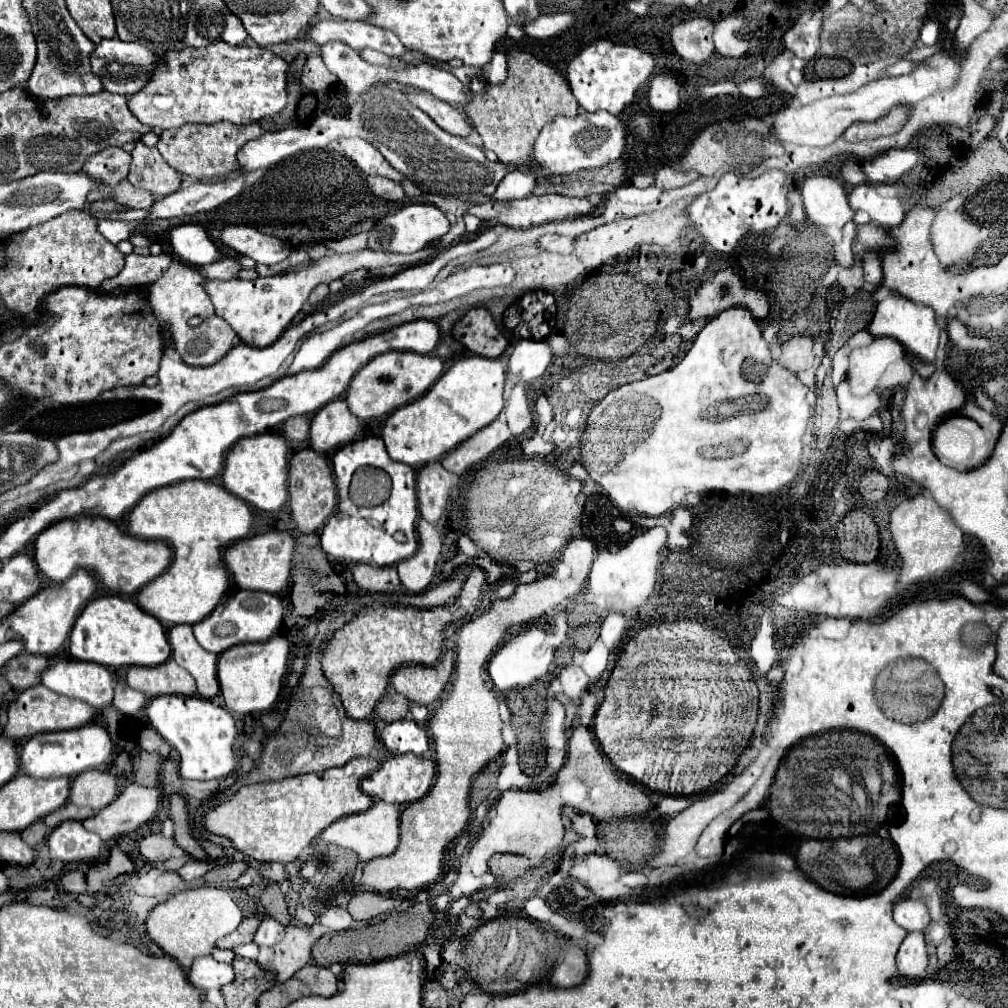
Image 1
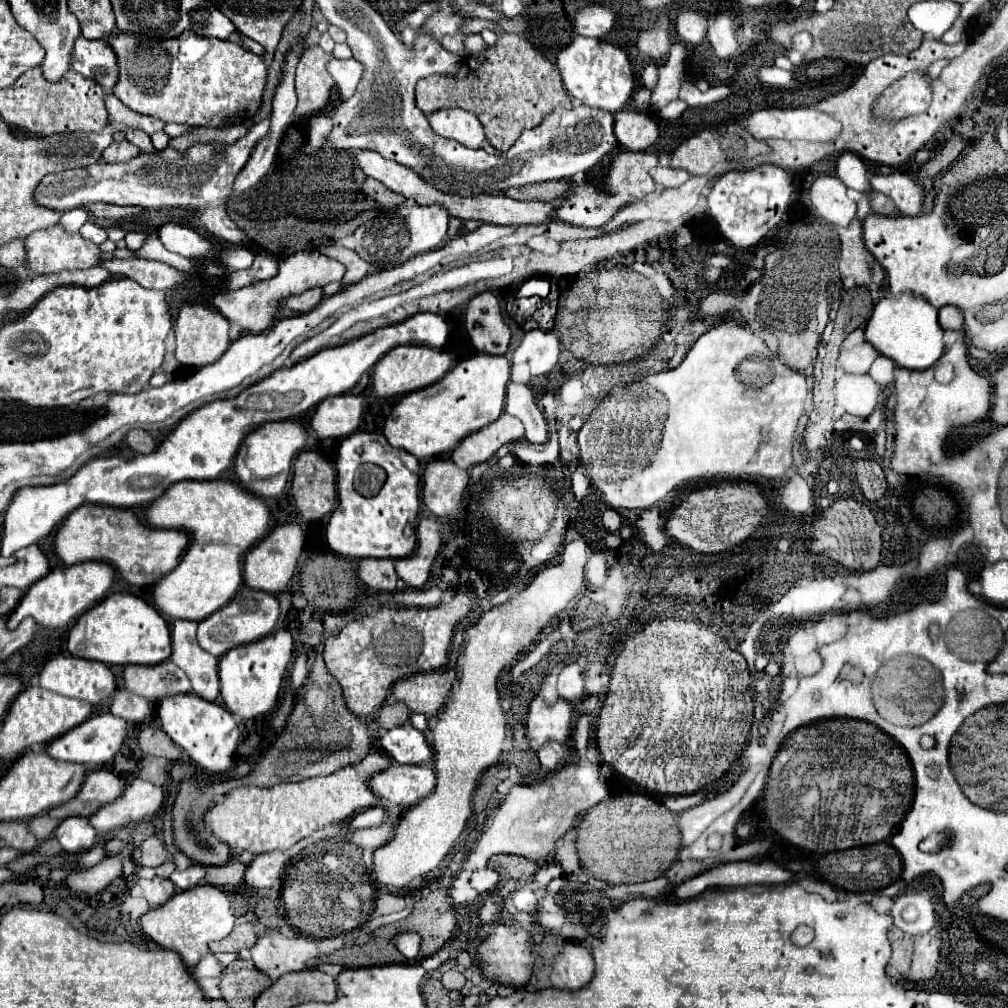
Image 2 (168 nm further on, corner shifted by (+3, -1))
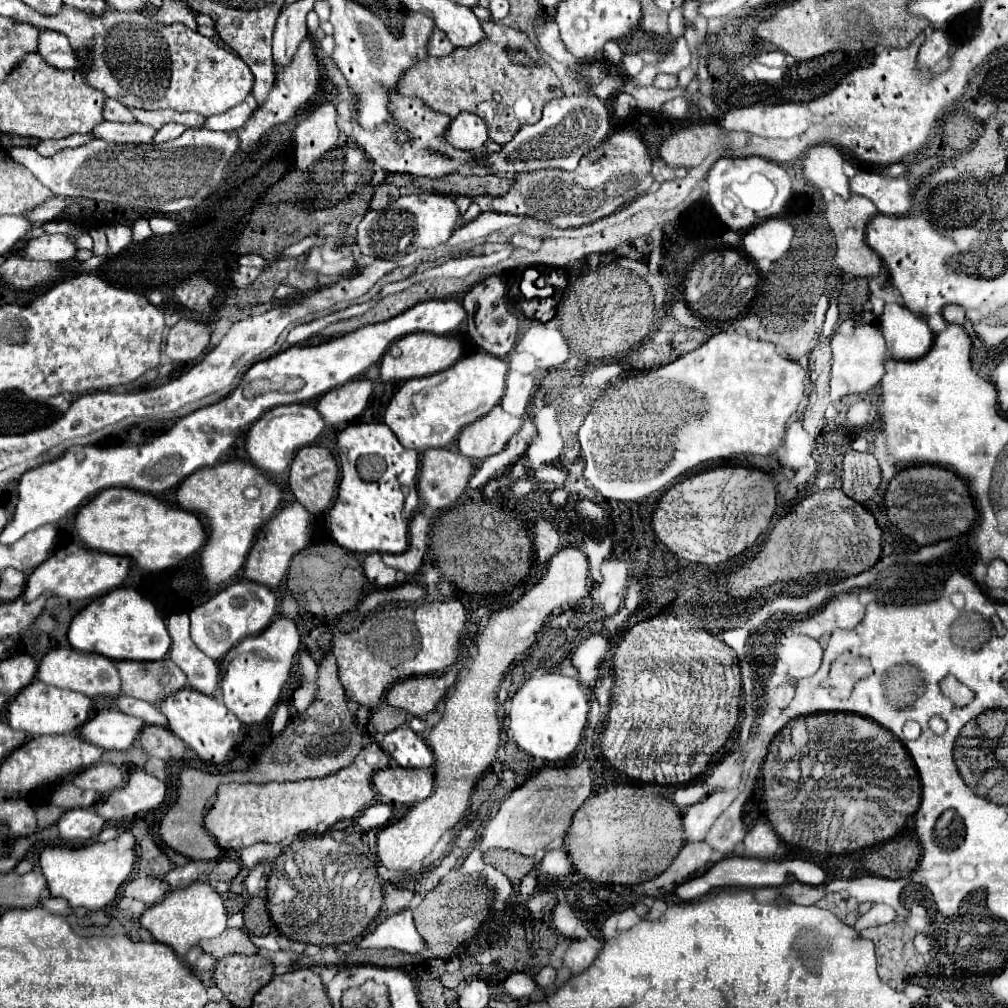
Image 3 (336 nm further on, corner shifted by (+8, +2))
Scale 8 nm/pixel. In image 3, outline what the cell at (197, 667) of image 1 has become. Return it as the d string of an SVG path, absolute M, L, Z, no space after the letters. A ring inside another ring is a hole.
M172 614L168 618L168 632L172 638L170 658L186 674L188 686L208 696L214 694L218 686L218 662L208 658L192 642L188 632L188 614Z

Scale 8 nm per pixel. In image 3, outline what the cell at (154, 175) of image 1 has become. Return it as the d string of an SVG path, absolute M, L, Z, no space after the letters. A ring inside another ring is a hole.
M108 98L106 104L104 104L104 120L120 122L120 124L132 124L134 116L130 114L130 110L126 106L122 106L120 102Z

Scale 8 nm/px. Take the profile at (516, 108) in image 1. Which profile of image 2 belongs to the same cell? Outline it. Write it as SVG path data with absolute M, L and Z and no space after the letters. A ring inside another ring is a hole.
M507 31L499 33L495 45L487 45L479 57L463 59L455 75L421 79L415 87L415 101L425 115L451 107L473 111L483 123L489 143L501 153L517 141L521 131L537 127L555 107L571 107L557 67L535 51L525 37Z

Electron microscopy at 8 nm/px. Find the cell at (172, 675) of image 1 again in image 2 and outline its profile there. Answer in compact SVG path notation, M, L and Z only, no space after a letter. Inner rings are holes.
M171 659L151 667L125 667L123 679L125 689L149 701L159 701L169 695L191 691L187 675Z

